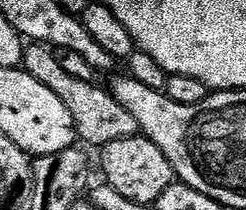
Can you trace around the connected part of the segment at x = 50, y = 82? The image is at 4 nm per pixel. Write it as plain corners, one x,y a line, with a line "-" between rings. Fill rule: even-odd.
28,45
24,49
24,61
22,69
34,77
34,81
42,81
46,89
58,93
58,101
70,109
70,117
74,117
76,134
81,140
93,143
96,149
105,147
110,141
122,141
126,137
134,137
140,134
138,121
134,121
134,116
118,105
118,101
113,97
111,90
96,87
95,82
87,83
78,77
70,77
62,65
58,65
55,54
44,45

